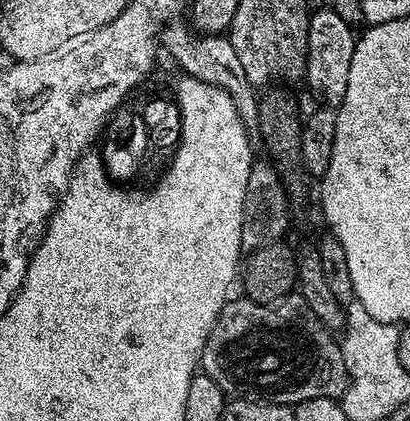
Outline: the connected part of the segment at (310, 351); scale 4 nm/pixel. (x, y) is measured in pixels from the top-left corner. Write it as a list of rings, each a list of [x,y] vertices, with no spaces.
[[[293,293],[276,303],[256,303],[247,297],[239,298],[224,304],[200,354],[199,370],[209,375],[224,390],[225,396],[252,397],[257,394],[256,387],[260,387],[264,394],[261,396],[267,402],[285,405],[293,400],[336,401],[343,396],[349,378],[340,343],[332,340],[333,332],[302,302],[299,294]]]

